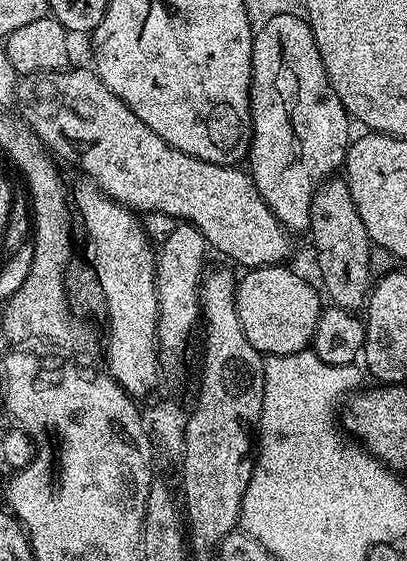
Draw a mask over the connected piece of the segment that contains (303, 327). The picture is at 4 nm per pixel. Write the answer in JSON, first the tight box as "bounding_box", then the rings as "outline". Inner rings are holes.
{"bounding_box":[237,265,322,357],"outline":[[[289,265],[255,267],[244,274],[237,284],[237,312],[247,341],[265,357],[306,350],[319,325],[322,292],[316,286],[313,288],[303,276],[296,275]]]}

